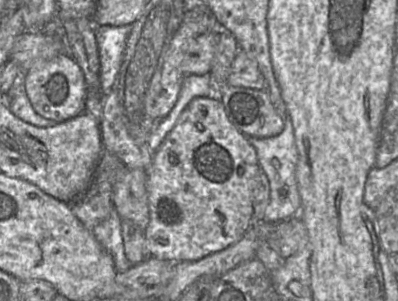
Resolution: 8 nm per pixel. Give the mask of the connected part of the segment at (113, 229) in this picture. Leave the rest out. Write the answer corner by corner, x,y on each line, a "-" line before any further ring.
115,208
92,231
97,241
112,255
118,273
125,272
133,266
125,255
121,219

